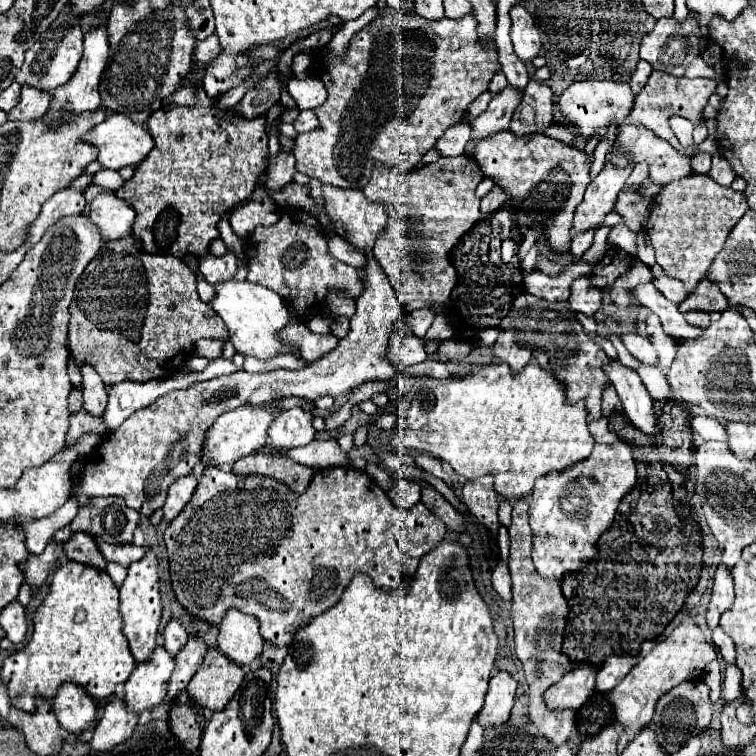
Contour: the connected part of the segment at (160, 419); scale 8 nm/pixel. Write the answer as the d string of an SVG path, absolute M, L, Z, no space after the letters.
M366 252L364 266L364 290L356 300L356 314L350 320L350 334L338 340L338 346L302 370L274 370L264 374L234 372L216 376L212 380L196 382L186 390L174 390L158 398L154 404L134 412L114 434L106 436L98 450L86 456L84 476L78 490L80 506L94 496L122 496L126 504L138 510L142 516L150 516L166 500L168 486L184 476L192 474L202 464L202 442L206 442L206 430L220 414L242 406L244 402L262 404L278 396L304 396L318 400L322 396L342 396L368 380L406 380L406 378L448 378L448 368L438 360L418 362L406 370L390 366L386 362L386 346L390 346L390 334L400 320L400 302L386 278L386 272L378 266L372 252Z

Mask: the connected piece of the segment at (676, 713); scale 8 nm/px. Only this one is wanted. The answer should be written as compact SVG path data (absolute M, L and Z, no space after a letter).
M696 680L696 682L682 682L674 690L666 692L656 704L652 724L658 736L658 744L666 750L666 754L672 754L680 746L684 746L692 736L696 736L700 730L708 728L710 720L712 720L710 688L704 684L704 680Z

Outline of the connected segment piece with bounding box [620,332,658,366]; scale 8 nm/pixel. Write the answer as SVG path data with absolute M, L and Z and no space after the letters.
M626 332L626 334L622 334L620 338L622 338L624 346L628 348L628 352L630 352L636 360L640 360L642 364L654 366L654 364L658 362L658 354L656 354L654 346L650 344L650 340L648 340L646 336L640 336L640 334L636 334L636 332Z

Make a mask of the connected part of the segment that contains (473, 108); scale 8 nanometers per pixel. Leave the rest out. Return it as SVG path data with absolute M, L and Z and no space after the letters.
M486 90L483 92L476 100L469 104L466 112L466 120L472 122L476 119L482 112L484 112L492 99L492 94Z

